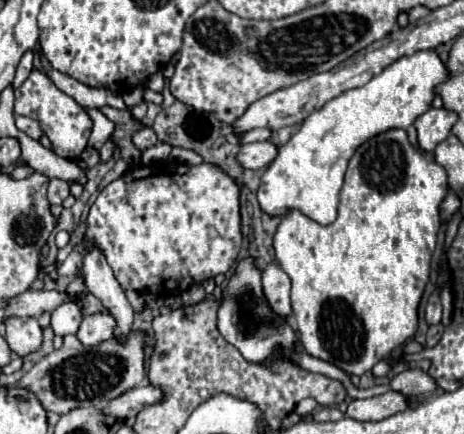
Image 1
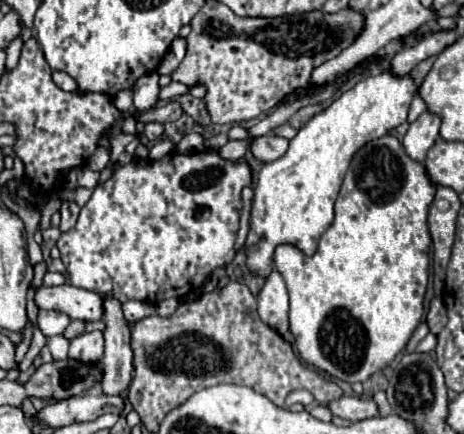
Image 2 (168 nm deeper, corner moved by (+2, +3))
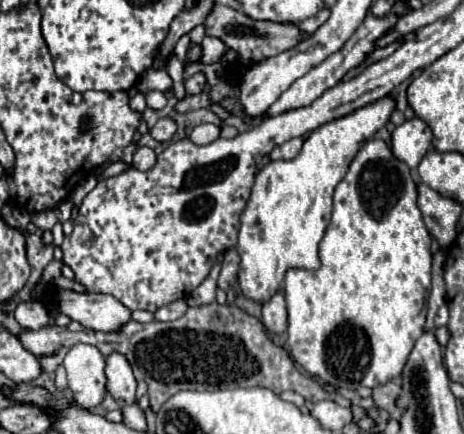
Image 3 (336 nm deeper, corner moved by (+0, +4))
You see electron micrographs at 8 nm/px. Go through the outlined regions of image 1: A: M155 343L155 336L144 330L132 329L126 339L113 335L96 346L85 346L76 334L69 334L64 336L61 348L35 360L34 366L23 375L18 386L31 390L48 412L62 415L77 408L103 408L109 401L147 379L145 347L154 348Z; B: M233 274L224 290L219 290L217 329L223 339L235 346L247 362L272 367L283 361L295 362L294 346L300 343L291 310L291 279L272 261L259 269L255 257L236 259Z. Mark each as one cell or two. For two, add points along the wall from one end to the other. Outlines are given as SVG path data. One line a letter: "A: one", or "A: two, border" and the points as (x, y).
A: one
B: two, border (262, 269), (261, 286), (267, 304), (276, 313), (292, 320)

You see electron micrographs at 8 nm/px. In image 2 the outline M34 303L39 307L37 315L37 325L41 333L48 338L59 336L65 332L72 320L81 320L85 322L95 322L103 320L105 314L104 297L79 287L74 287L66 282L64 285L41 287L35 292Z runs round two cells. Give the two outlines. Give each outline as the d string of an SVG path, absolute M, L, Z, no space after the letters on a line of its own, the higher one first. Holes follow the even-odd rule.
M66 282L64 285L41 287L35 292L34 303L46 310L55 310L72 320L95 322L103 320L104 297Z
M39 308L37 315L37 325L41 333L48 338L59 336L65 332L72 319L65 313L55 310L46 310Z

